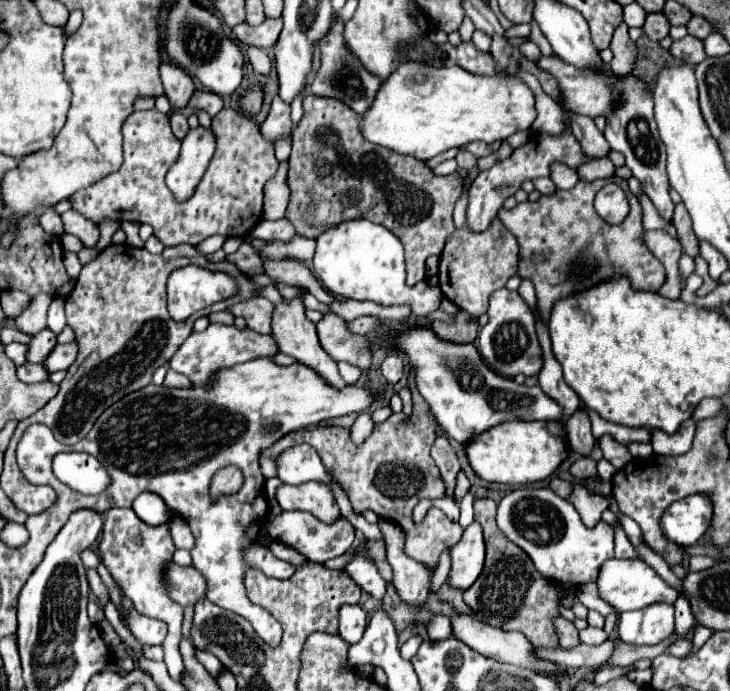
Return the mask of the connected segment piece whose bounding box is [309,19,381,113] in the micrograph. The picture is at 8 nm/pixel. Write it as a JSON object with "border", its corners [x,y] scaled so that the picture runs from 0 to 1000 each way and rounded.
{"border":[[[459,27],[451,51],[445,56],[440,56],[440,65],[437,65],[440,97],[434,100],[434,106],[426,114],[423,135],[437,137],[437,140],[462,143],[462,146],[473,149],[475,155],[481,155],[486,164],[497,164],[511,149],[514,135],[522,126],[522,114],[516,114],[516,109],[500,103],[500,97],[495,97],[495,88],[478,74],[478,68],[473,65],[473,56],[470,56],[470,39],[473,39],[473,30]]]}

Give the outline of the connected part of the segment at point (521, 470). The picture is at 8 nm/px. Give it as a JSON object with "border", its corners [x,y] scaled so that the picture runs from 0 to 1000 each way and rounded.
{"border":[[[695,609],[653,630],[637,647],[645,679],[667,699],[722,702],[752,690],[766,670],[777,661],[774,618],[766,609]]]}

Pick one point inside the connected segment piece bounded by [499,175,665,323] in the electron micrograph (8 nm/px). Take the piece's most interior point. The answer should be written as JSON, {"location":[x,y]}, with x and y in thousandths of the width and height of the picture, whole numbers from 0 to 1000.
{"location":[764,334]}

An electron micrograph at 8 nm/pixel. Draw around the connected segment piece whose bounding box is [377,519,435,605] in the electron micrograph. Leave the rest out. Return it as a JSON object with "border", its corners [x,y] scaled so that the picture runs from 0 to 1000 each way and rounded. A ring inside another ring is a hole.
{"border":[[[519,751],[516,760],[527,774],[530,809],[541,829],[538,847],[560,876],[577,876],[590,858],[590,829],[596,823],[582,821],[582,815],[571,815],[568,809],[560,809],[555,803],[552,797],[555,768],[549,763],[544,763],[538,754],[530,754],[530,751]]]}

